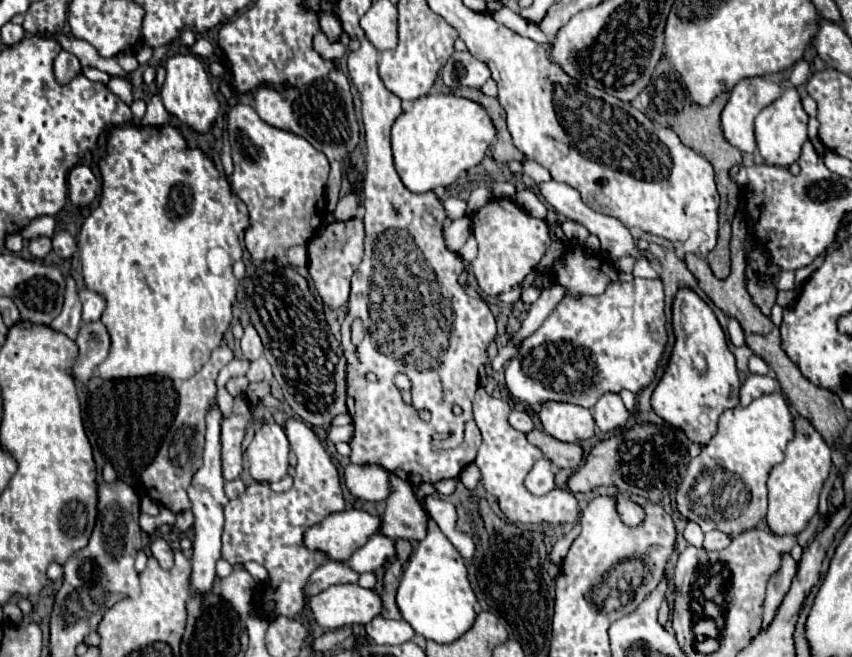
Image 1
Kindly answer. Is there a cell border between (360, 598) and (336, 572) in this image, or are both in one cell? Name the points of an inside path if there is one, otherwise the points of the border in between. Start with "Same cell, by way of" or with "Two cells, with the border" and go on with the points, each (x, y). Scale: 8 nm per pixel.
Two cells, with the border (307, 599), (310, 597), (314, 597), (315, 595), (322, 593), (323, 591), (326, 591), (329, 587), (332, 587), (333, 585), (345, 583), (358, 584)

